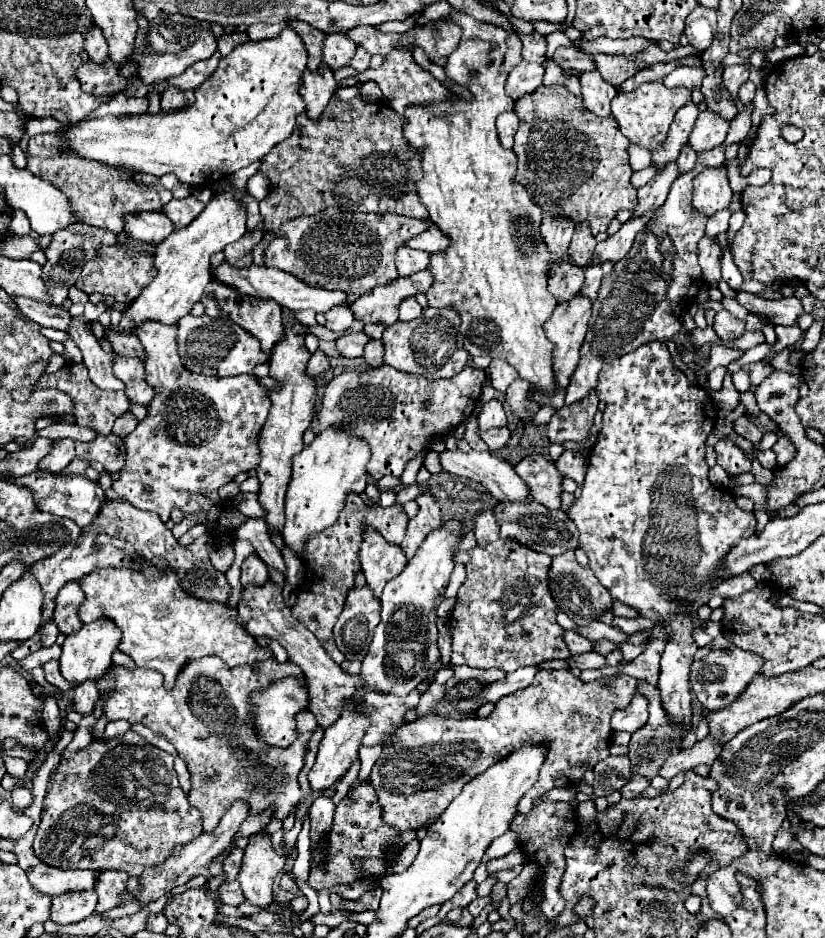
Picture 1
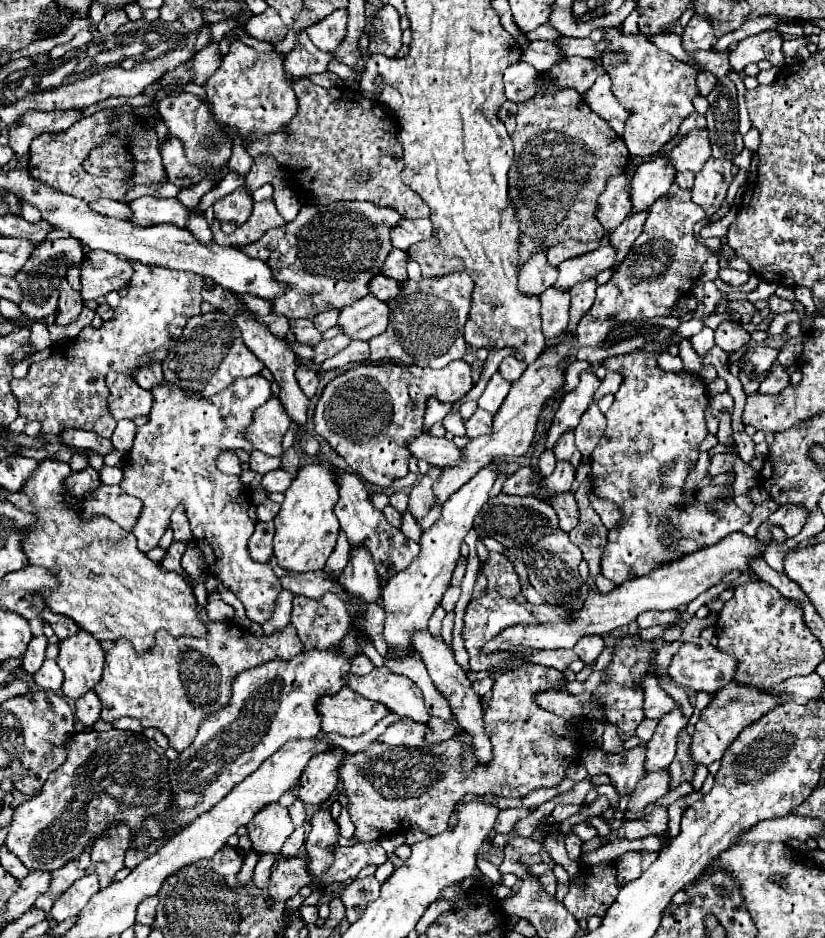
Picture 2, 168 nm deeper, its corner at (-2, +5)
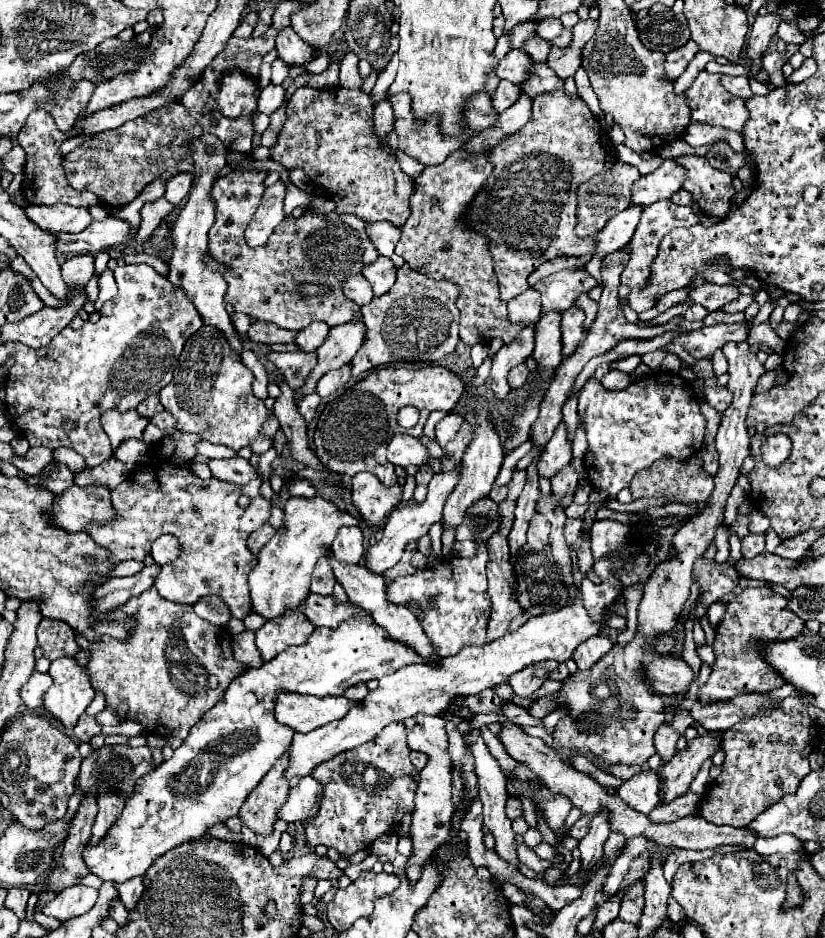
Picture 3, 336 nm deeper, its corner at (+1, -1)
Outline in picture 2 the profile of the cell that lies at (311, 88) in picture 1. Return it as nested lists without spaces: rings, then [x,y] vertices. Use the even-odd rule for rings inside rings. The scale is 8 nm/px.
[[[301,31],[301,33],[297,33],[297,45],[295,45],[295,49],[291,49],[287,53],[283,67],[293,77],[303,77],[303,75],[309,77],[309,75],[323,73],[327,69],[327,63],[331,57],[333,57],[333,53],[317,49],[311,43],[311,39],[307,37],[307,33]]]

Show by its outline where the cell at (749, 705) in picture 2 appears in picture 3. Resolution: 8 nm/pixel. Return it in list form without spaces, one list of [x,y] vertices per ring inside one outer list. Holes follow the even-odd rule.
[[[708,731],[704,735],[698,735],[696,739],[688,741],[686,749],[678,751],[672,761],[664,767],[664,795],[666,803],[672,799],[684,795],[688,791],[688,785],[698,775],[704,761],[712,759],[714,753],[720,749],[722,733],[720,731]]]

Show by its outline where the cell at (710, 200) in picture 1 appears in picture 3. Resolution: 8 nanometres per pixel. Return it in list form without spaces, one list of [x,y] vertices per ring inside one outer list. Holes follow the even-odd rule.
[[[686,155],[678,159],[688,169],[684,189],[692,193],[692,209],[700,217],[700,223],[710,227],[722,221],[734,197],[732,175],[714,169],[706,157]]]

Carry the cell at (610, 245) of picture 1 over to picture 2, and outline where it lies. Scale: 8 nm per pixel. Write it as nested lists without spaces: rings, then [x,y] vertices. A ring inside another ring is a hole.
[[[605,245],[597,251],[585,253],[583,257],[567,259],[557,265],[559,277],[555,281],[555,289],[559,291],[569,291],[575,283],[581,283],[583,279],[595,279],[601,271],[609,269],[615,261],[615,249]]]

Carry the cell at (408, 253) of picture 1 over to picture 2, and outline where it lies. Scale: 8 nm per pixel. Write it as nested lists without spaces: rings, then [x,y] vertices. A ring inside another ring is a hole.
[[[393,249],[391,255],[387,255],[385,263],[383,263],[383,275],[395,281],[403,281],[407,279],[407,259],[409,255],[401,249]]]

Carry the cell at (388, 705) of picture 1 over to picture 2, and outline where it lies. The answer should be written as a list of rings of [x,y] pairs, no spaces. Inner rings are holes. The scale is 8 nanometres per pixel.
[[[343,687],[335,695],[325,695],[319,699],[319,717],[321,731],[339,733],[339,735],[363,735],[369,731],[375,721],[389,715],[387,707],[381,703],[371,703],[359,693]]]

